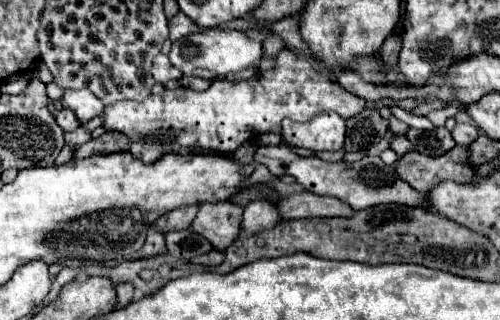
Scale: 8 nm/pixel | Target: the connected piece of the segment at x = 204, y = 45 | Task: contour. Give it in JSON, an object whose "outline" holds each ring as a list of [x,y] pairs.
{"outline":[[[208,28],[204,32],[194,32],[176,40],[170,50],[170,62],[186,76],[200,76],[206,80],[214,80],[218,76],[236,74],[254,66],[262,60],[262,40],[248,38],[242,30],[222,30],[222,28]]]}

